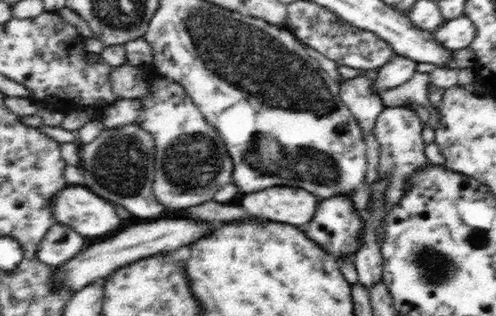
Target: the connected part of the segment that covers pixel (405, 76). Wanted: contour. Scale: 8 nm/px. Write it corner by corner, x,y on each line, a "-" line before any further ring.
395,54
388,63
385,63
378,69
377,74
372,74
373,85
371,91
378,96
377,91
395,89
396,87
407,83
412,79
414,73
416,73
416,65
417,62
412,61
412,59

